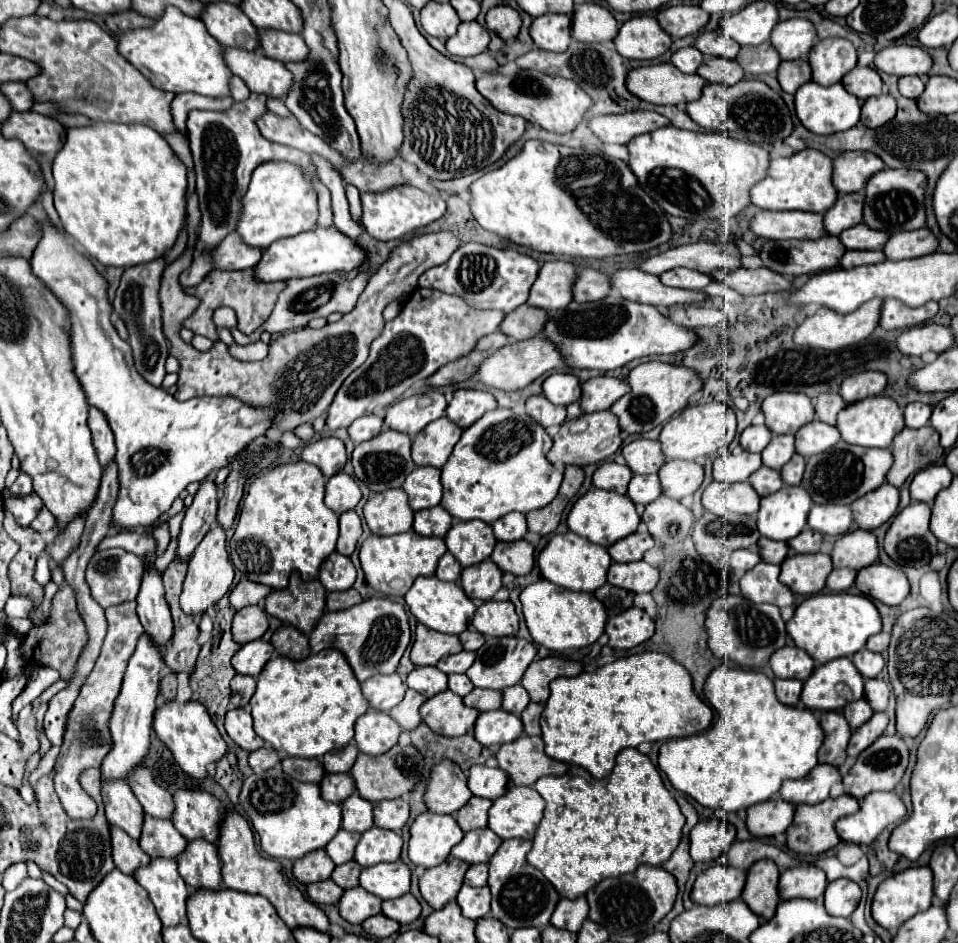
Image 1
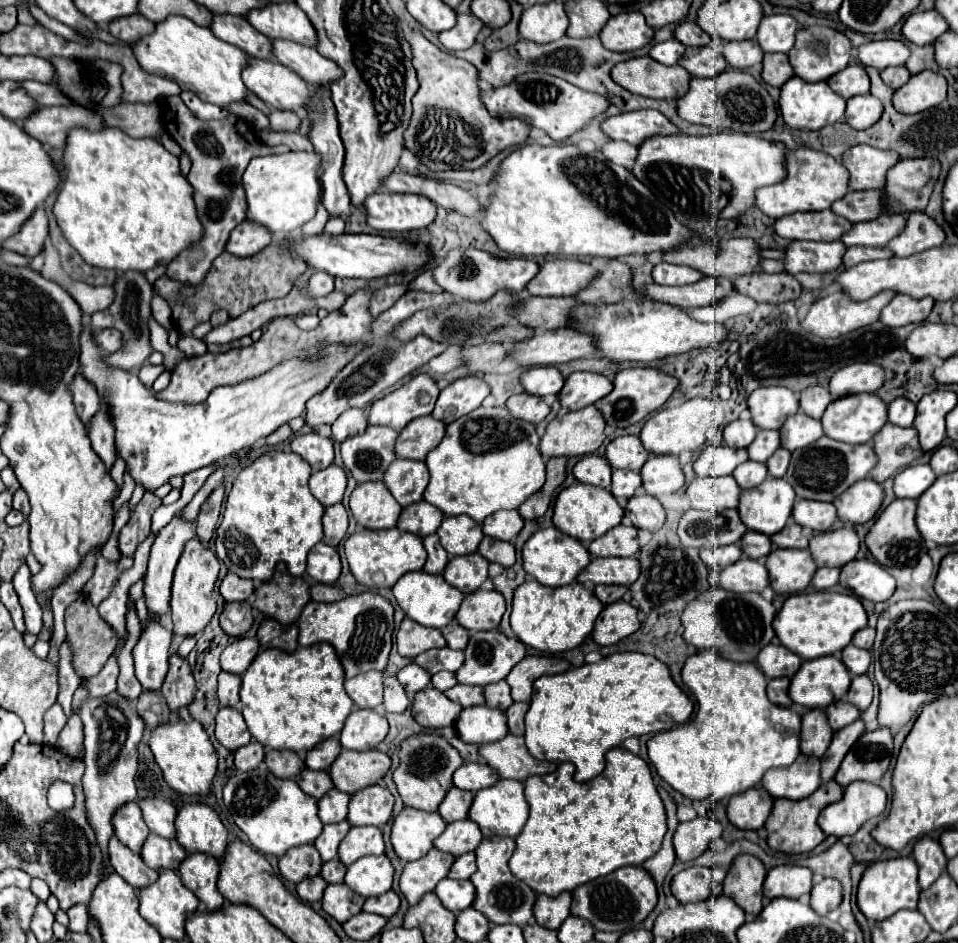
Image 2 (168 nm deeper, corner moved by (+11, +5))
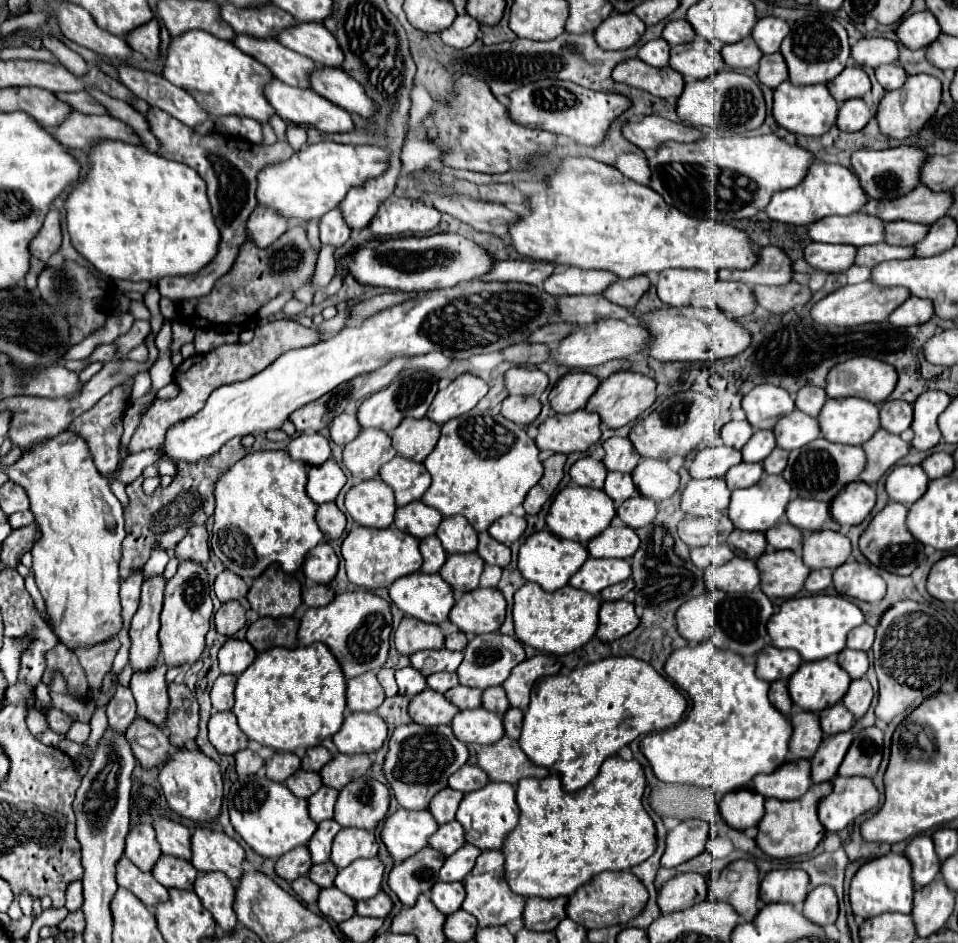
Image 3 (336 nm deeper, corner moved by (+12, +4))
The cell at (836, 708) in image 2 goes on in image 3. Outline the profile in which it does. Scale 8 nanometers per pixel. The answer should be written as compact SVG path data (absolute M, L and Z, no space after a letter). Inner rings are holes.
M836 703L836 705L820 711L818 717L820 717L820 727L822 727L824 735L836 735L836 733L848 731L854 721L852 713L842 703Z

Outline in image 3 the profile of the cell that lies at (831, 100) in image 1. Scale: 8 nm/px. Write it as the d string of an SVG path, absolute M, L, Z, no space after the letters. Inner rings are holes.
M784 81L780 87L774 89L774 107L772 115L776 123L790 133L796 135L824 135L836 121L838 115L838 103L828 93L826 85L806 85L796 87L790 81Z

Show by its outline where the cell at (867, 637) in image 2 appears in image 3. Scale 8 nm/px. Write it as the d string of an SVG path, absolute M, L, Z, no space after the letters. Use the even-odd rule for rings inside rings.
M862 623L860 627L852 629L848 633L848 649L860 649L860 651L870 651L874 643L874 627L870 627L868 623Z

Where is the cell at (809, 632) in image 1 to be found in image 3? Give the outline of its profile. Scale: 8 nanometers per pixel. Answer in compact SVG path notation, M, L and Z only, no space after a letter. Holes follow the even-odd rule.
M808 595L786 599L780 611L768 621L768 635L778 649L796 649L804 661L818 661L840 653L846 647L846 635L852 627L864 623L862 611L846 597L832 595Z

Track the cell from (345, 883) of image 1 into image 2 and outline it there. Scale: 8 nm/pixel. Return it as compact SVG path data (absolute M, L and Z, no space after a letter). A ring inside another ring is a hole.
M333 858L333 860L325 862L323 868L321 868L321 876L329 884L341 884L343 878L345 878L345 872L347 872L347 868L345 868L345 864L339 858Z

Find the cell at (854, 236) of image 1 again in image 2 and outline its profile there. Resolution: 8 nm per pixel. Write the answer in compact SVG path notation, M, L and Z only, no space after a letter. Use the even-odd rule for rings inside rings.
M879 216L869 222L853 224L849 232L841 236L841 242L845 246L887 246L897 232L905 226L905 216Z

